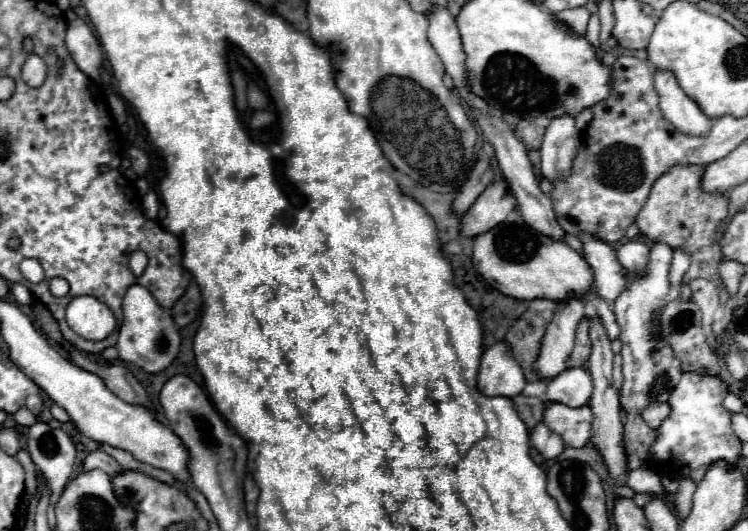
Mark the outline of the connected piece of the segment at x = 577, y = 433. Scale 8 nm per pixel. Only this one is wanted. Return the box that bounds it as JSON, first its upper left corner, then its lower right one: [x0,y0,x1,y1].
[544,404,592,448]

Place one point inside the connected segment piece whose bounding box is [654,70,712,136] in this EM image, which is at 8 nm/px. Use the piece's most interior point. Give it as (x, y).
(682, 112)

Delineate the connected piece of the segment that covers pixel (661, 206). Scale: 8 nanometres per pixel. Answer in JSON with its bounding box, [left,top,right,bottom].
[636,166,728,254]

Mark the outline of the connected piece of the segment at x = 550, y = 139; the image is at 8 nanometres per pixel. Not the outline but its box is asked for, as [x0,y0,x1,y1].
[540,114,582,180]

